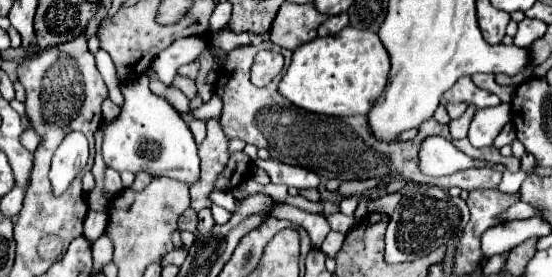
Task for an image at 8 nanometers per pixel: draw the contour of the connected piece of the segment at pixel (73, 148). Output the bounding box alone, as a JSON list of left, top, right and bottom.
[51,131,89,195]

